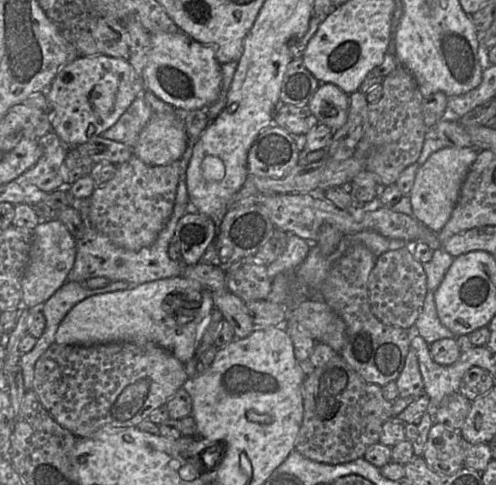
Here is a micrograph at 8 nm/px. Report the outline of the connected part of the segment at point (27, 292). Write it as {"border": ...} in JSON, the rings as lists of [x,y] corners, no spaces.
{"border":[[[59,219],[41,220],[33,229],[28,263],[22,280],[22,306],[39,308],[67,281],[76,257],[76,240]]]}

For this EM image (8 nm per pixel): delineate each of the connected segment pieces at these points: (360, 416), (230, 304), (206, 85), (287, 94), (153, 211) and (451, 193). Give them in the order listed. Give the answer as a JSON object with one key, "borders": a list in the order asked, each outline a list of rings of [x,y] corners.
{"borders":[[[[337,353],[304,379],[304,413],[295,449],[311,460],[327,464],[363,457],[370,445],[379,442],[382,426],[392,414],[392,402],[384,398],[381,386],[363,380]]],[[[228,290],[212,292],[214,308],[231,325],[236,339],[249,336],[256,326],[248,314],[245,302]]],[[[181,30],[154,33],[150,40],[150,52],[143,71],[144,90],[151,91],[176,110],[207,109],[218,99],[222,70],[212,46],[201,44]]],[[[293,58],[284,75],[280,101],[297,106],[307,105],[319,86],[320,82],[306,68],[303,58]]],[[[133,154],[127,161],[117,165],[116,173],[111,180],[95,187],[90,196],[91,224],[118,247],[138,251],[152,245],[173,212],[179,174],[180,159],[166,165],[149,165]]],[[[444,147],[432,153],[419,166],[408,194],[413,215],[419,222],[438,233],[446,225],[459,198],[461,186],[478,152],[474,147]]]]}

